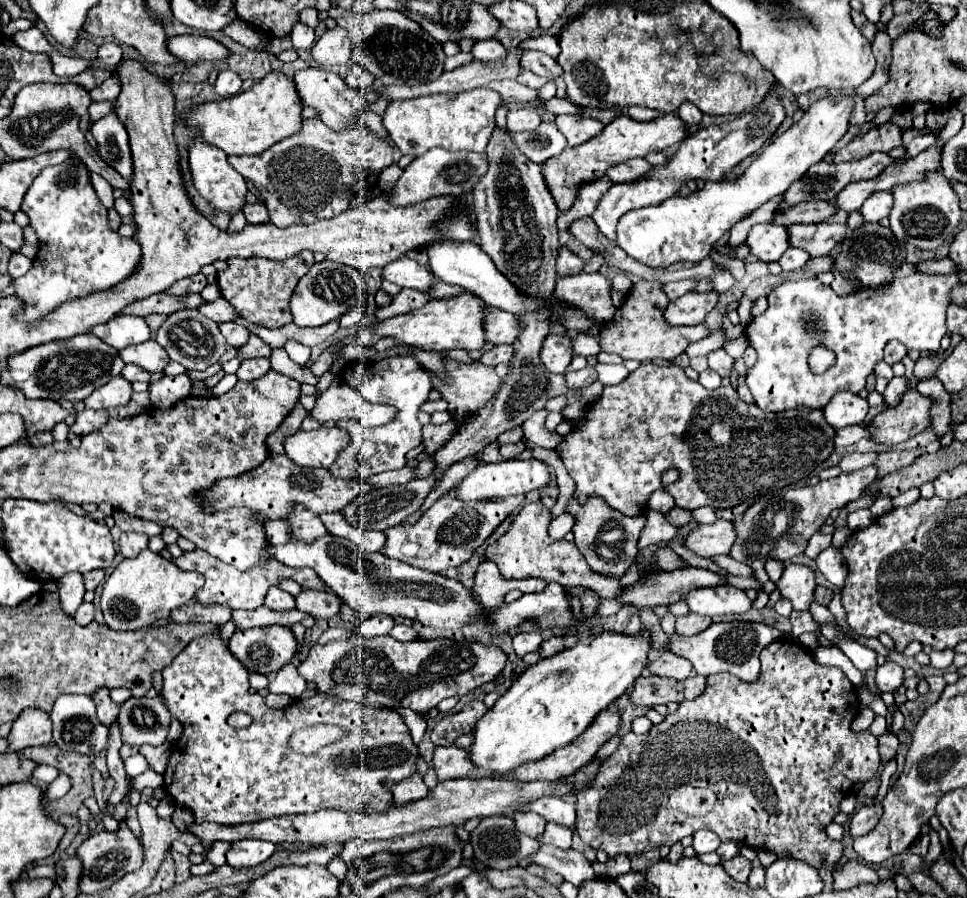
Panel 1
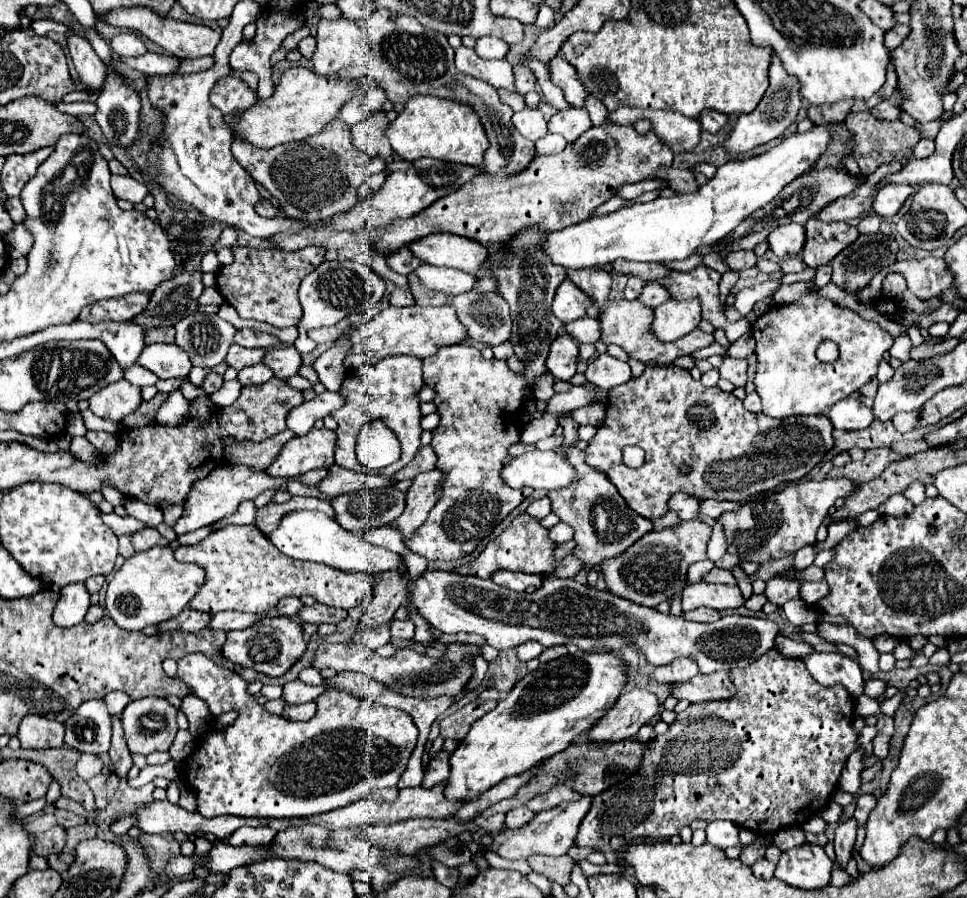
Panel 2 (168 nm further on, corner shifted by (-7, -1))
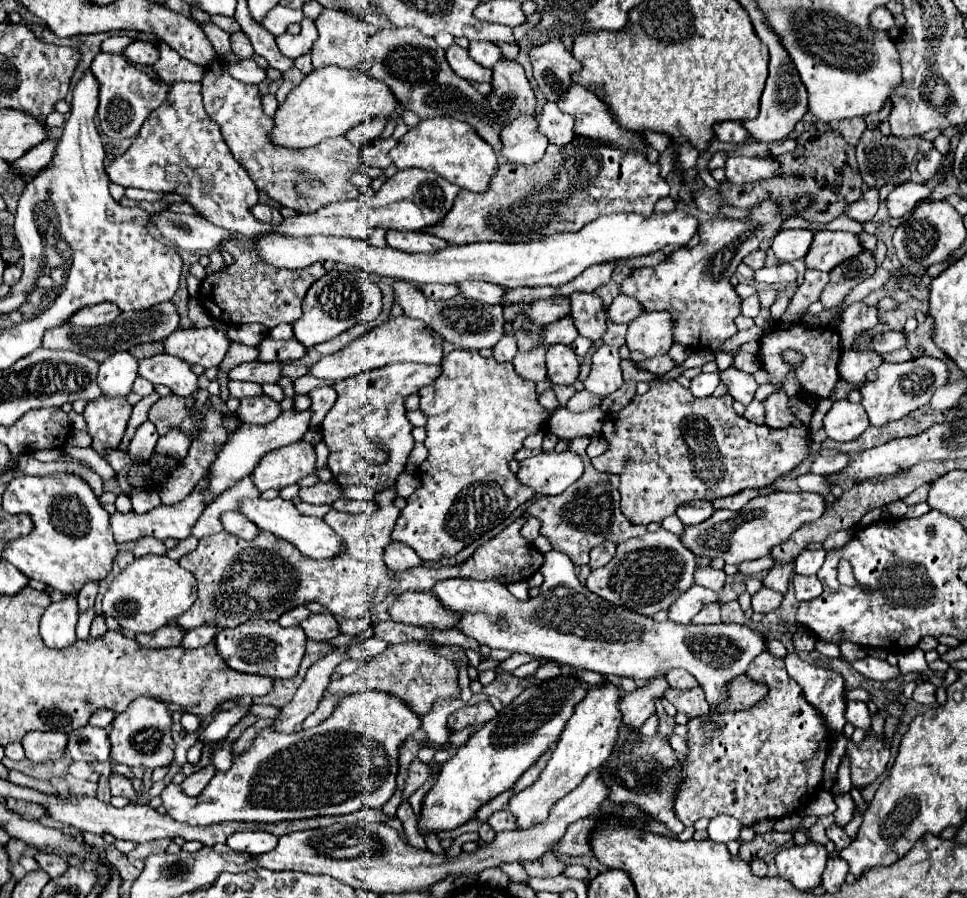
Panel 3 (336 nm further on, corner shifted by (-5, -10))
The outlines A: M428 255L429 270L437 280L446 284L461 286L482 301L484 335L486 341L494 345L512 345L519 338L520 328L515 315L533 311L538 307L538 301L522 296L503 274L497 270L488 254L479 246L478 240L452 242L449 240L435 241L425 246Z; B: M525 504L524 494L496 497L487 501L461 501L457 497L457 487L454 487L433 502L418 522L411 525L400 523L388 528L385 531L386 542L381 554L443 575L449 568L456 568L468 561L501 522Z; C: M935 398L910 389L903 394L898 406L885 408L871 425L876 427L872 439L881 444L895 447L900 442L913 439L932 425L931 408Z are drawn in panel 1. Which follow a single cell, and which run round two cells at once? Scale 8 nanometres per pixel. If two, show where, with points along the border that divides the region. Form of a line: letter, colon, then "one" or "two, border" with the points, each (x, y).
A: two, border (482, 302), (487, 302), (515, 314)
B: one
C: one

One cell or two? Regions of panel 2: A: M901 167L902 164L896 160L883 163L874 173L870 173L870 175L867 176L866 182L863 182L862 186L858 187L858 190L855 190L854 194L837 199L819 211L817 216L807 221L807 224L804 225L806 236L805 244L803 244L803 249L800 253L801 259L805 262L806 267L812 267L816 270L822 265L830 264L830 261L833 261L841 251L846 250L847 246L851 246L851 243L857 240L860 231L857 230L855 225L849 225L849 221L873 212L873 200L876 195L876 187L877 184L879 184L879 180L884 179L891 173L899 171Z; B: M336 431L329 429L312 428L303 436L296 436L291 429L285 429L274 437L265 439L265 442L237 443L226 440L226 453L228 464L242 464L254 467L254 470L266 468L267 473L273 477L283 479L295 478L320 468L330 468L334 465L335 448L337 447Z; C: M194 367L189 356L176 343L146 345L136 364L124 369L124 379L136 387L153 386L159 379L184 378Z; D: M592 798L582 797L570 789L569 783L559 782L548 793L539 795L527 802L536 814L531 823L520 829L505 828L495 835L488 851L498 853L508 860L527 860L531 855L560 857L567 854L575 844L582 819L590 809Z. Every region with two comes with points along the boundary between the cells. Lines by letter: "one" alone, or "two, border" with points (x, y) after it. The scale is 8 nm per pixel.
A: two, border (815, 217), (823, 221), (848, 222)
B: two, border (295, 436), (282, 447), (278, 456), (265, 467)
C: two, border (136, 364), (140, 364), (150, 370), (158, 379)
D: two, border (582, 797), (575, 801), (559, 804), (553, 808), (546, 808), (536, 814)

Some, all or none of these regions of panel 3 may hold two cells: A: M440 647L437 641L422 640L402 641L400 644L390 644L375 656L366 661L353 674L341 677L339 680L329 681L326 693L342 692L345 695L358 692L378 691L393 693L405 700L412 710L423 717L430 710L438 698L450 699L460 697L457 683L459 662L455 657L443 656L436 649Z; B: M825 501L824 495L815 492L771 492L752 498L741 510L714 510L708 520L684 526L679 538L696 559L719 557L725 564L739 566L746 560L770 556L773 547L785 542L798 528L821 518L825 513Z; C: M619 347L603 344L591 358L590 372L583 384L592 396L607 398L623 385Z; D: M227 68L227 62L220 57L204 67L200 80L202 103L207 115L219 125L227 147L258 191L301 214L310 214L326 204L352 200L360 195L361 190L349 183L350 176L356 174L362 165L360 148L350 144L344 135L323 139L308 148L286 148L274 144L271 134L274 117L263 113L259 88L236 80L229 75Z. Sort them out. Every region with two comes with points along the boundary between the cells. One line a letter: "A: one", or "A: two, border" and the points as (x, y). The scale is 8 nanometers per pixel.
A: one
B: one
C: one
D: one

